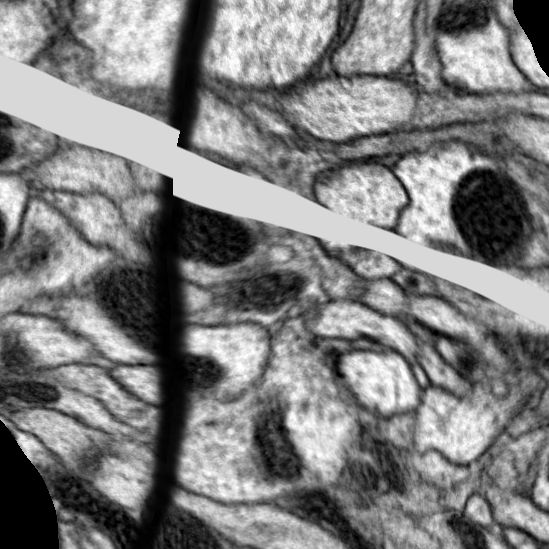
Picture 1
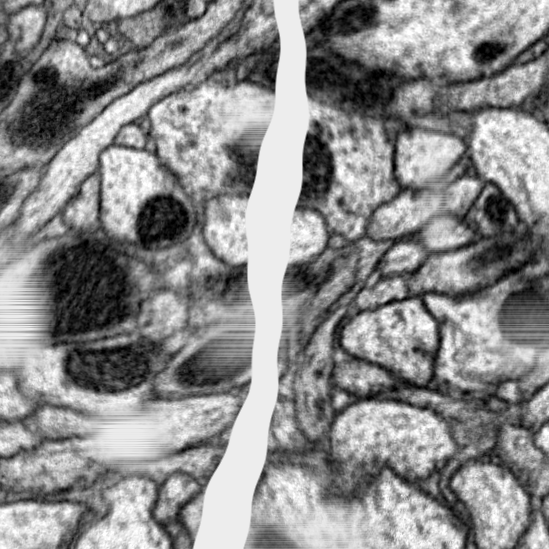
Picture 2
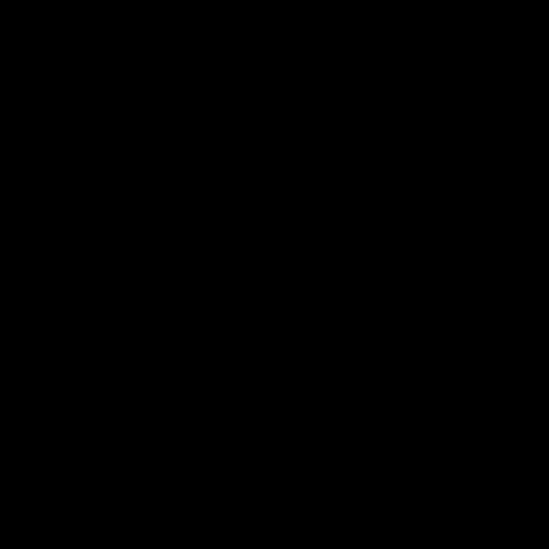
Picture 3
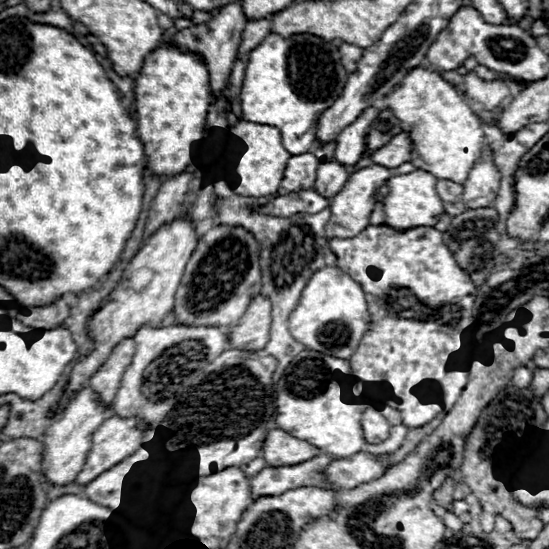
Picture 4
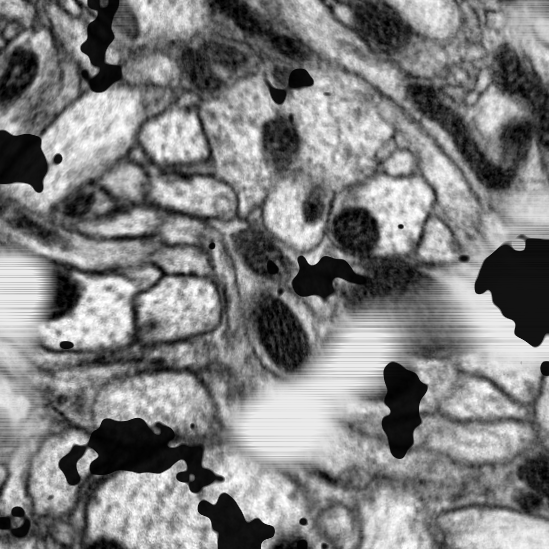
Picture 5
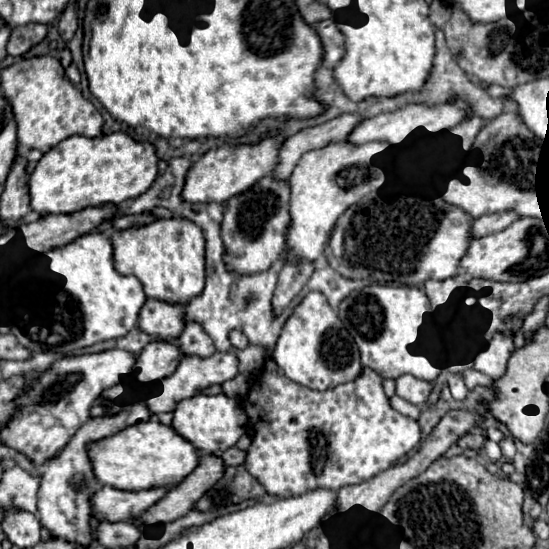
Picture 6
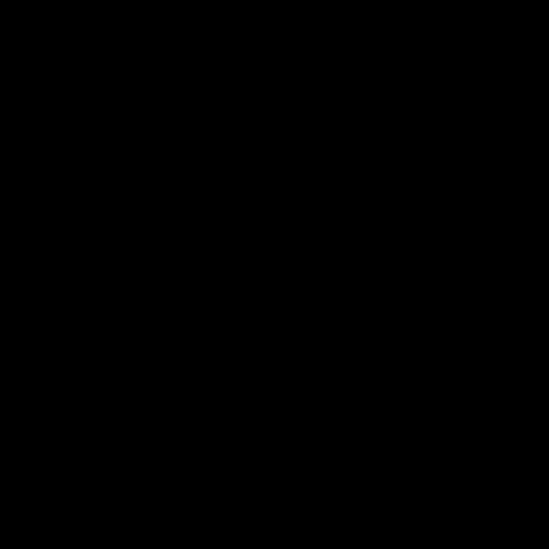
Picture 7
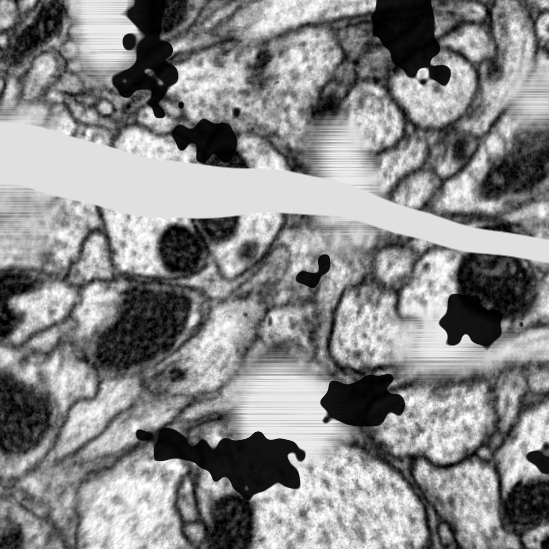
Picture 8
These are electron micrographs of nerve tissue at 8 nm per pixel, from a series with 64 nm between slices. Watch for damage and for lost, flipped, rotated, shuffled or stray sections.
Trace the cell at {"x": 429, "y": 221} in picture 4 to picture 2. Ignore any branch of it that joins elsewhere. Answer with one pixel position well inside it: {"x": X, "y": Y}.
{"x": 420, "y": 157}

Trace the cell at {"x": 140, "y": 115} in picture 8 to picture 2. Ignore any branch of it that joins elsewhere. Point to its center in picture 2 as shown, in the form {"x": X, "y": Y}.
{"x": 130, "y": 137}

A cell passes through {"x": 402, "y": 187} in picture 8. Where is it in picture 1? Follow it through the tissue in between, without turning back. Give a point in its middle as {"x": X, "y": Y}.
{"x": 384, "y": 295}

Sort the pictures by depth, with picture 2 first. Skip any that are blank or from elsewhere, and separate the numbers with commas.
2, 5, 4, 1, 6, 8

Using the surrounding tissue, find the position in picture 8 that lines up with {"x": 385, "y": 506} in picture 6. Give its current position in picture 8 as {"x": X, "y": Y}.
{"x": 198, "y": 16}

